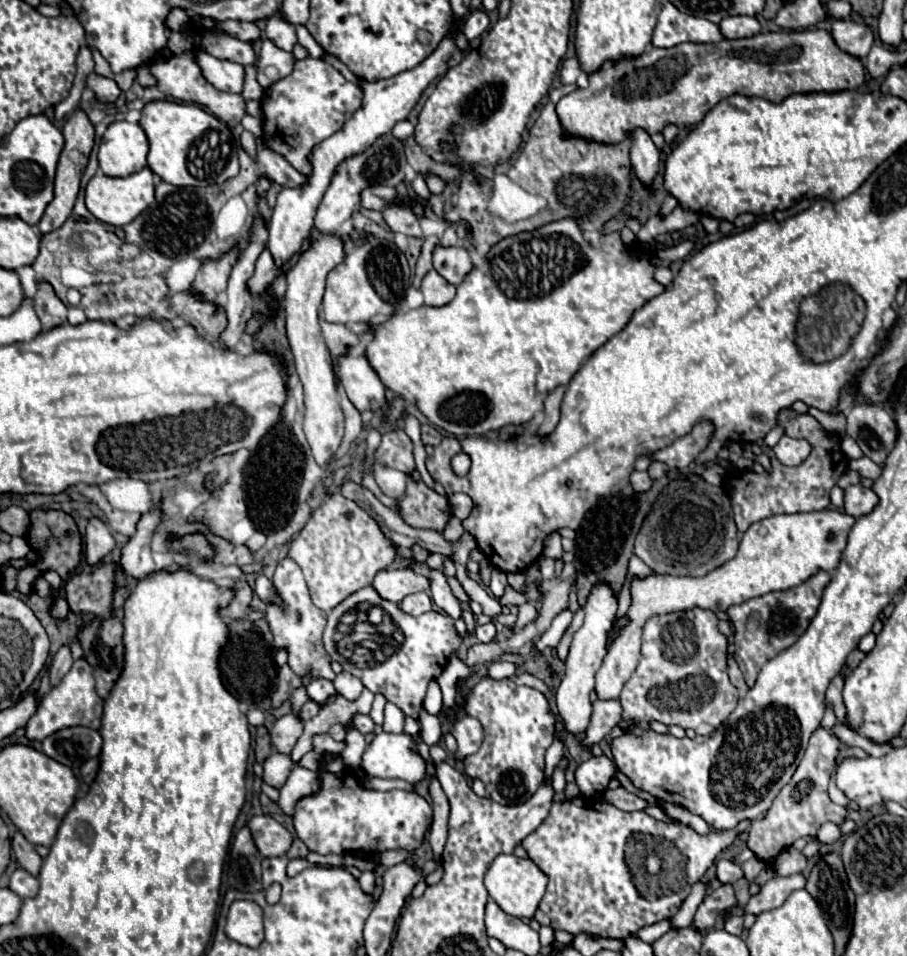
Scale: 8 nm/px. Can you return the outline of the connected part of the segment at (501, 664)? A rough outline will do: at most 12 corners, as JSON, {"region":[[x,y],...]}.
{"region":[[493,661],[487,667],[489,679],[509,679],[517,671],[515,663]]}

